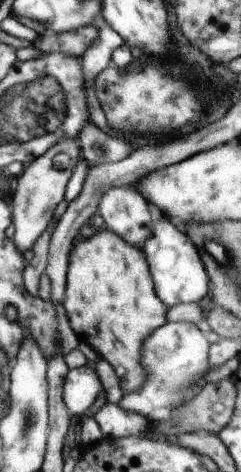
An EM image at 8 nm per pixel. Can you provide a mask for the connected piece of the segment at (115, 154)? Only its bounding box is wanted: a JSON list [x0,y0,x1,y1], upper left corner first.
[78,118,134,167]

